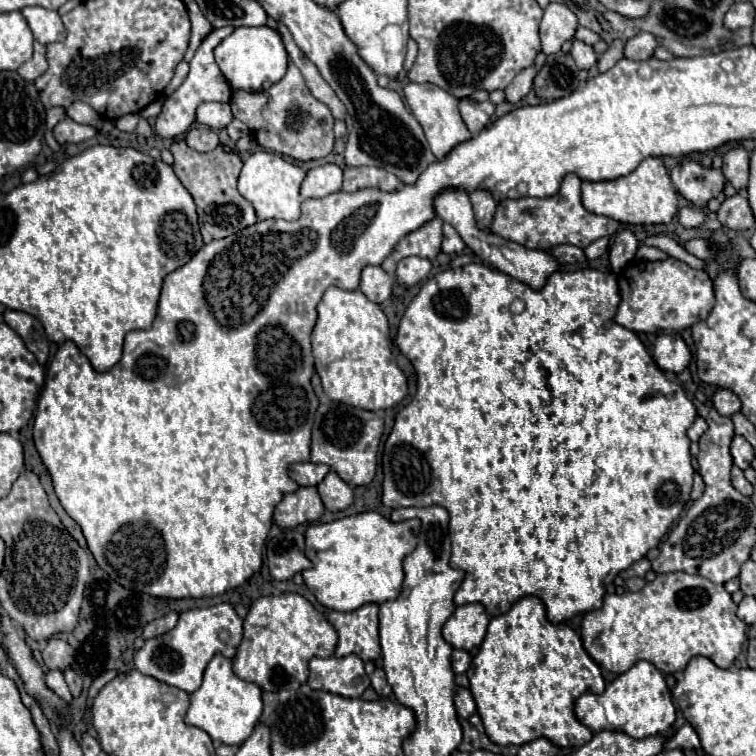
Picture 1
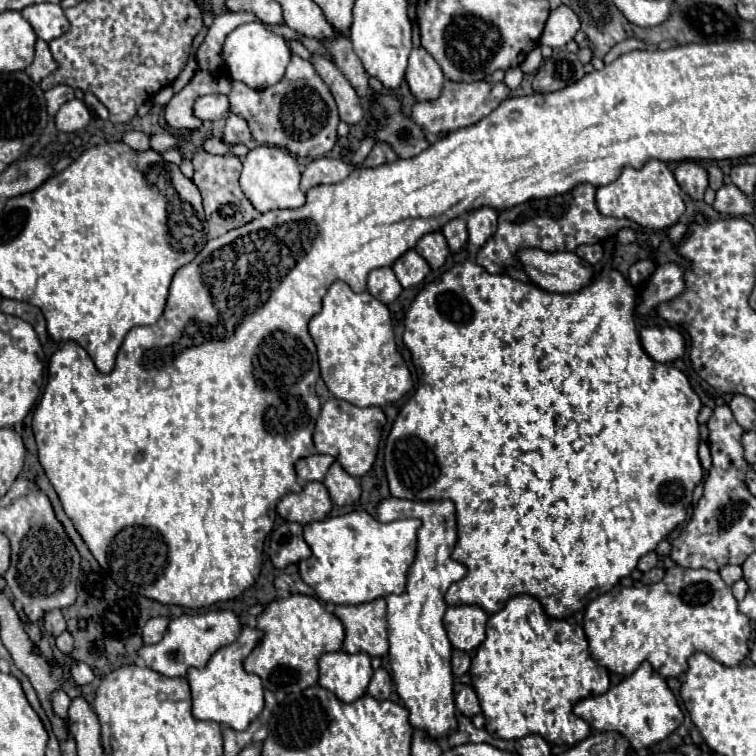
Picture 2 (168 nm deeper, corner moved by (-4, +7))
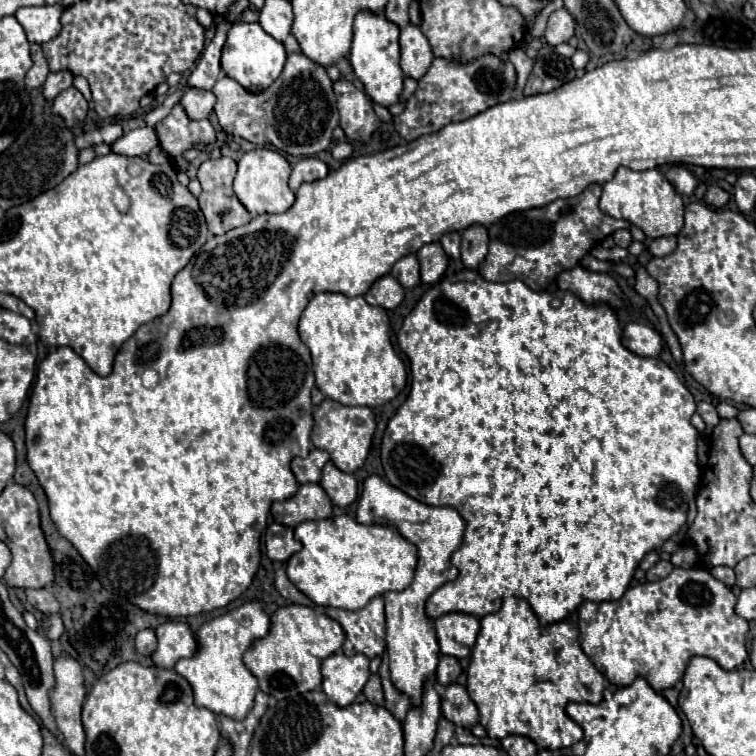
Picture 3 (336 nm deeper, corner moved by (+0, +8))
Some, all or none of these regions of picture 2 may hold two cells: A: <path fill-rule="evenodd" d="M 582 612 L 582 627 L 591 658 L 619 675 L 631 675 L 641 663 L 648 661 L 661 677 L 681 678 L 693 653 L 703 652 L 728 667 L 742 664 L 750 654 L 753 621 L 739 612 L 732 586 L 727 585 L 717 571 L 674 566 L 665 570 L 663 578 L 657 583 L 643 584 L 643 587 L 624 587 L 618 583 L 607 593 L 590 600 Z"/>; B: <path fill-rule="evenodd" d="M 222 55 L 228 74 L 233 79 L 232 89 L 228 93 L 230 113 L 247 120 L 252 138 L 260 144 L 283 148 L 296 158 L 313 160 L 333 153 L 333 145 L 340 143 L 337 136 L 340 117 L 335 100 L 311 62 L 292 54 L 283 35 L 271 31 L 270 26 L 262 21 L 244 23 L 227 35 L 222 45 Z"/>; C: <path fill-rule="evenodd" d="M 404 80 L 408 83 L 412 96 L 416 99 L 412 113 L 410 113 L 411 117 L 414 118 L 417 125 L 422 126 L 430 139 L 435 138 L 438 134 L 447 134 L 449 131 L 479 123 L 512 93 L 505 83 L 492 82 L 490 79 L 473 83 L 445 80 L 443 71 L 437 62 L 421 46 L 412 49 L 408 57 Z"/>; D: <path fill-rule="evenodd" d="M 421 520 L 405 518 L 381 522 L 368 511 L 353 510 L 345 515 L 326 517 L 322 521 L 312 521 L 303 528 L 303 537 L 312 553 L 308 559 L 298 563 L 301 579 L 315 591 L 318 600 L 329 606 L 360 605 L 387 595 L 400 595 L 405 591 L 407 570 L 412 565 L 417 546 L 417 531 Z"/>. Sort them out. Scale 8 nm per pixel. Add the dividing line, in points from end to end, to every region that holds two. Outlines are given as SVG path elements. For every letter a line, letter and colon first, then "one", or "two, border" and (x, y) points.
A: one
B: two, border (292, 54), (282, 77), (264, 88), (253, 88), (240, 80), (233, 80)
C: two, border (446, 80), (441, 92), (433, 100), (420, 100), (416, 102)
D: one

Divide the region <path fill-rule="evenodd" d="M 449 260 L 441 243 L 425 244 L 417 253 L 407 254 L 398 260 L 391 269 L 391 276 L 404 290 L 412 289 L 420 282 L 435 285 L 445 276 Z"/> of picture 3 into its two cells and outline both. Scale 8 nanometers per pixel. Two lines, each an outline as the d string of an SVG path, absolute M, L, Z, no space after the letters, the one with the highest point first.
M433 242L425 244L416 253L417 261L420 264L420 282L424 284L435 285L440 282L446 268L448 268L449 258L443 251L441 243Z
M416 253L407 254L393 265L391 276L399 281L403 289L412 289L420 283L420 264Z

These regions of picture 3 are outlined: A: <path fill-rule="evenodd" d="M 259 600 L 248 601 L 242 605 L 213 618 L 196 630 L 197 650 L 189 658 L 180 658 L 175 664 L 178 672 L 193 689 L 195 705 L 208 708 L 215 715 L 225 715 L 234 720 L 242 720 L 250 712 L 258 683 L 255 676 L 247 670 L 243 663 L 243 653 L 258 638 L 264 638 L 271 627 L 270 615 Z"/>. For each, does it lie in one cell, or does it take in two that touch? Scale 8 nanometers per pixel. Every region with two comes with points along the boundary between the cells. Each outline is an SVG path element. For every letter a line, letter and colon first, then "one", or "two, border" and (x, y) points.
A: one

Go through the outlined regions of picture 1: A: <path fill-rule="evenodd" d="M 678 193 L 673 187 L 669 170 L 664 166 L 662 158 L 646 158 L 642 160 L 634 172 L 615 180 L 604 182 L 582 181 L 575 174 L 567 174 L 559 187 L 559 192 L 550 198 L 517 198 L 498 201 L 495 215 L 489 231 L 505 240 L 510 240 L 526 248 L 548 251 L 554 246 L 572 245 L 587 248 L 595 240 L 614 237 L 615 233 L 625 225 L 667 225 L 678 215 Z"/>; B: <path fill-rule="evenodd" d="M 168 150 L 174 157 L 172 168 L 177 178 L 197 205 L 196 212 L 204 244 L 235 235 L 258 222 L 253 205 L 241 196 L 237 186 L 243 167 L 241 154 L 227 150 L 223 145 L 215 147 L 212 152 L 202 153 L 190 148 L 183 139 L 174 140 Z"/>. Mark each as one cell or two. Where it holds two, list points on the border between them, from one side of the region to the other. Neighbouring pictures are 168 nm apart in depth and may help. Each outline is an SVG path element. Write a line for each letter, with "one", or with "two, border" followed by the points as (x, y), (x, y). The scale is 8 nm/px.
A: two, border (582, 181), (580, 184), (582, 205), (598, 215), (616, 219), (623, 226)
B: one

